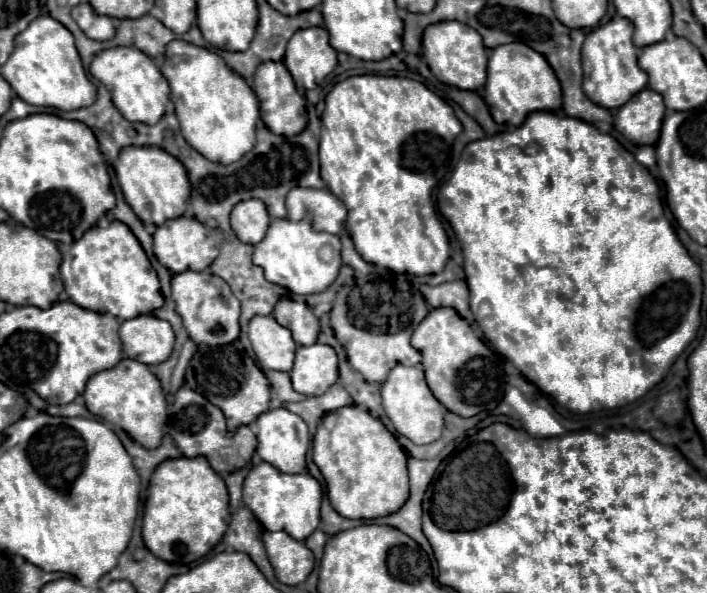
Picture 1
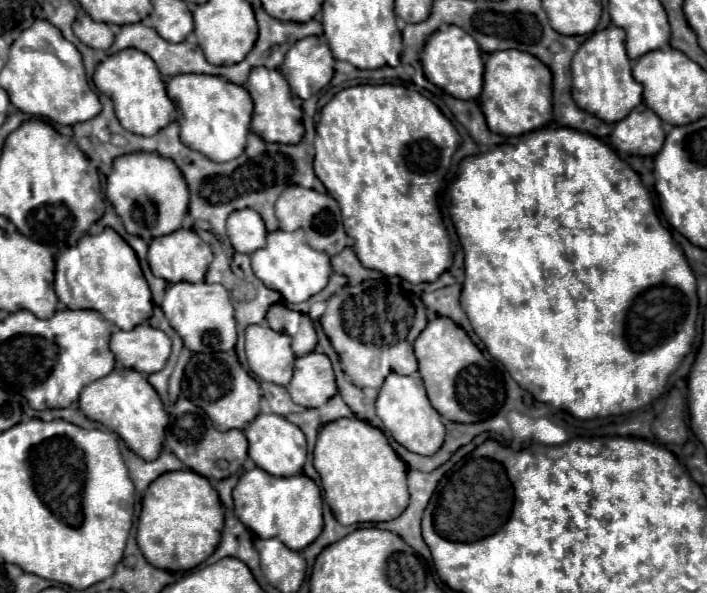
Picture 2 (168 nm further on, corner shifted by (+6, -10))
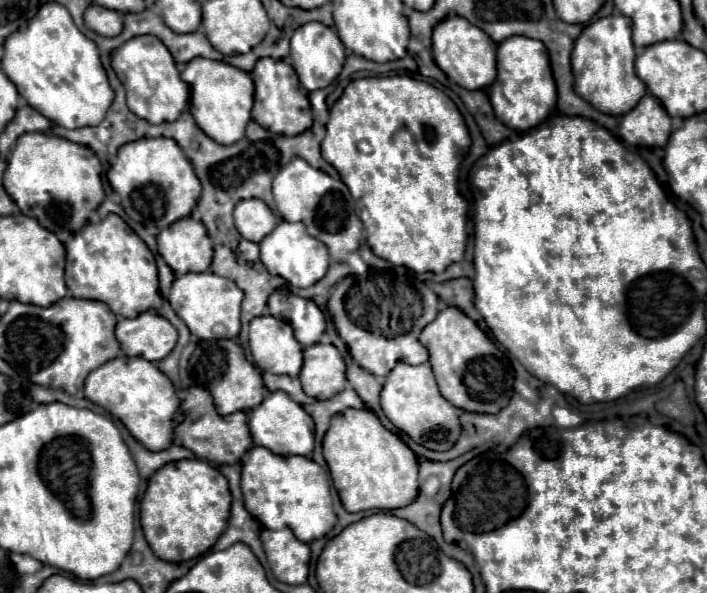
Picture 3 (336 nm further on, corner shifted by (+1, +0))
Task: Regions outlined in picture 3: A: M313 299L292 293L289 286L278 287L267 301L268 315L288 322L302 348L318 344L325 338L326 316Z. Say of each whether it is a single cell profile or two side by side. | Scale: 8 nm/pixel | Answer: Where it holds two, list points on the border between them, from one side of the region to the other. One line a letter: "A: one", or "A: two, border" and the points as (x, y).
A: one

